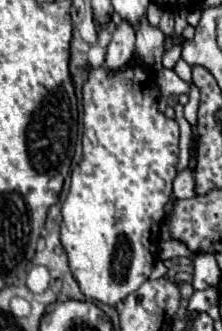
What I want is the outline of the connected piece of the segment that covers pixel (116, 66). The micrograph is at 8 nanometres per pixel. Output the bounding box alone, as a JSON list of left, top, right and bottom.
[105,24,135,74]

